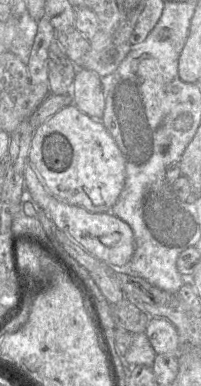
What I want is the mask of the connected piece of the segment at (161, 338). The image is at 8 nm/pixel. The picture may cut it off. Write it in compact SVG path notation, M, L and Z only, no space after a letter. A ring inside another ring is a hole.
M150 317L145 333L156 354L179 353L179 334L176 327L166 318Z

